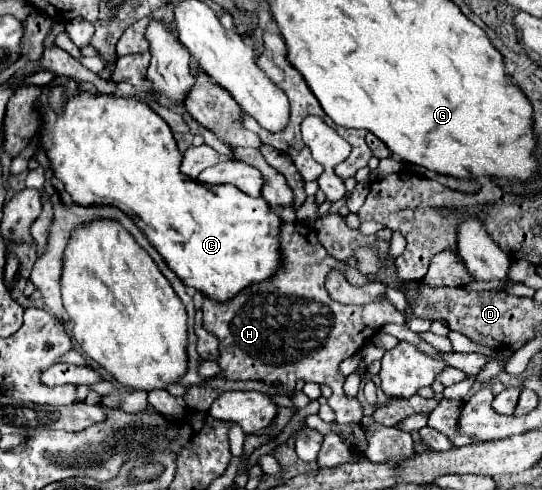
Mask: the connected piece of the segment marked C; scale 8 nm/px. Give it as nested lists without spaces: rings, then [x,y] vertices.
[[[54,76],[54,80],[42,88],[40,100],[36,102],[38,110],[40,110],[40,146],[46,152],[48,160],[50,160],[50,168],[54,172],[54,176],[64,184],[66,192],[70,192],[72,200],[76,204],[88,206],[88,204],[114,204],[120,210],[124,210],[126,214],[136,218],[136,226],[140,230],[144,230],[144,234],[148,236],[150,244],[160,252],[160,256],[166,260],[168,268],[172,272],[176,272],[176,276],[186,284],[196,288],[202,294],[210,294],[210,298],[218,298],[218,302],[224,302],[226,298],[232,298],[234,294],[238,294],[238,290],[250,286],[250,282],[260,282],[266,280],[270,276],[272,270],[278,268],[280,264],[280,246],[278,246],[278,234],[280,234],[280,216],[268,206],[266,200],[262,198],[252,198],[248,194],[244,194],[242,190],[238,190],[232,184],[200,184],[198,180],[188,178],[186,174],[180,172],[180,164],[182,164],[182,154],[176,146],[176,140],[172,136],[170,126],[144,102],[140,102],[138,98],[122,98],[118,94],[102,94],[102,92],[90,92],[90,90],[80,90],[78,82],[74,78],[68,76]]]

